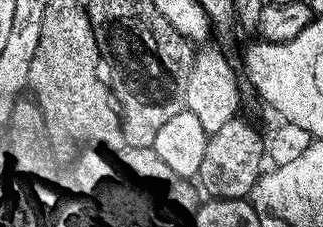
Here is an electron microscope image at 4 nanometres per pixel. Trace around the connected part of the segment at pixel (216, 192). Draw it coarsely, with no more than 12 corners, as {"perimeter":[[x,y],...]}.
{"perimeter":[[244,116],[209,134],[197,177],[213,199],[248,198],[267,141]]}

